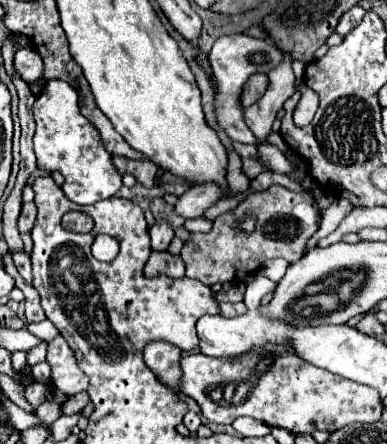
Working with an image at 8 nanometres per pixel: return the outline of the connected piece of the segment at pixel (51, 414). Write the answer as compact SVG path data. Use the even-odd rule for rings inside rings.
M46 400L37 410L36 415L47 425L51 425L63 415L62 406Z

